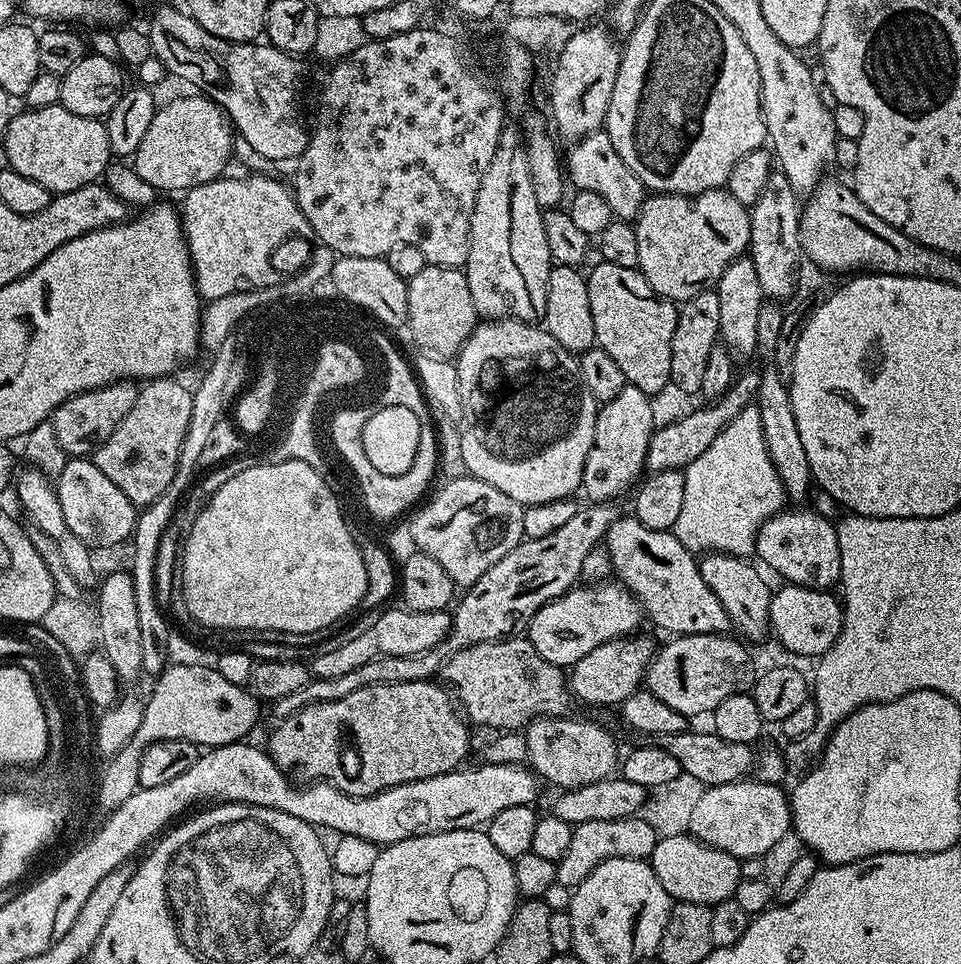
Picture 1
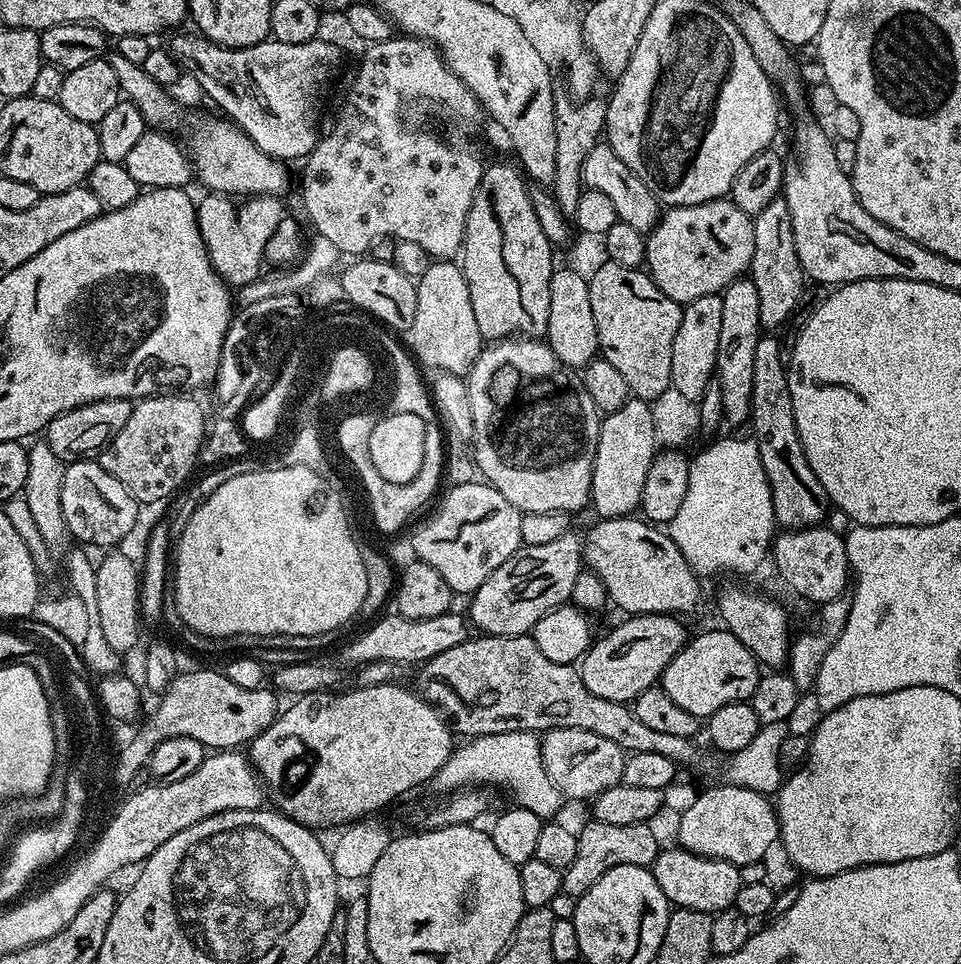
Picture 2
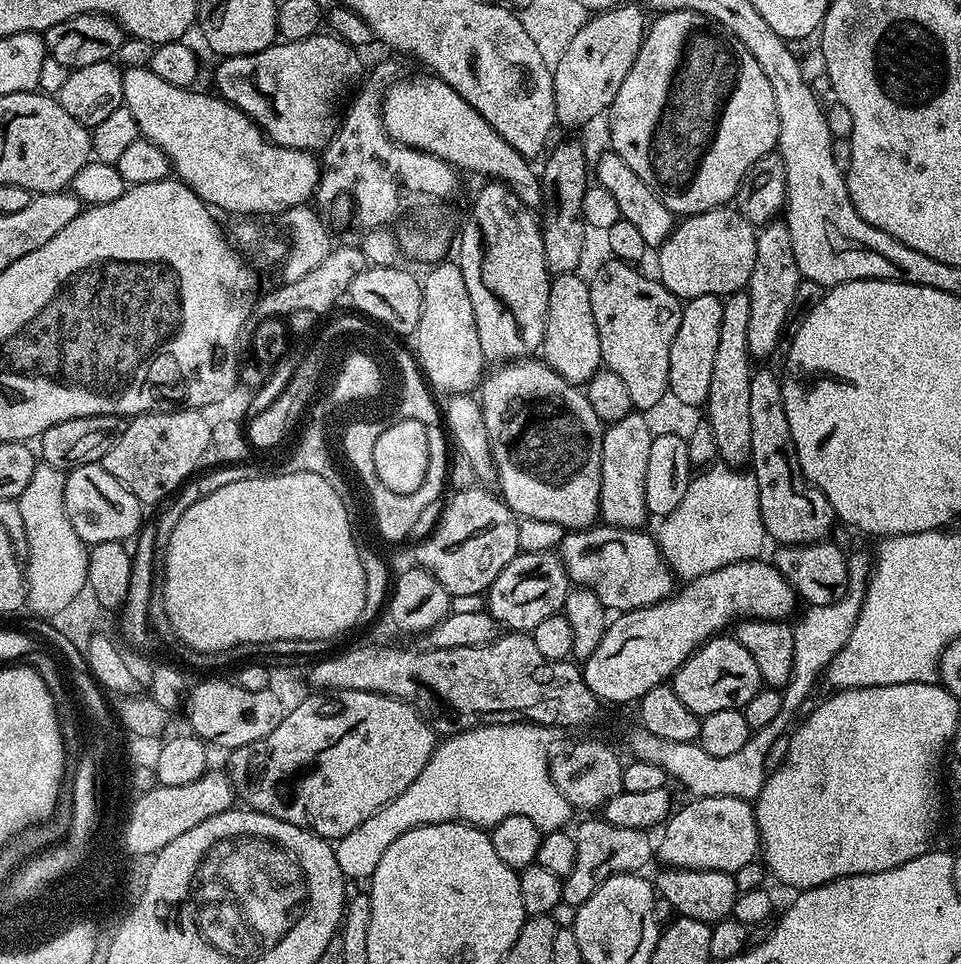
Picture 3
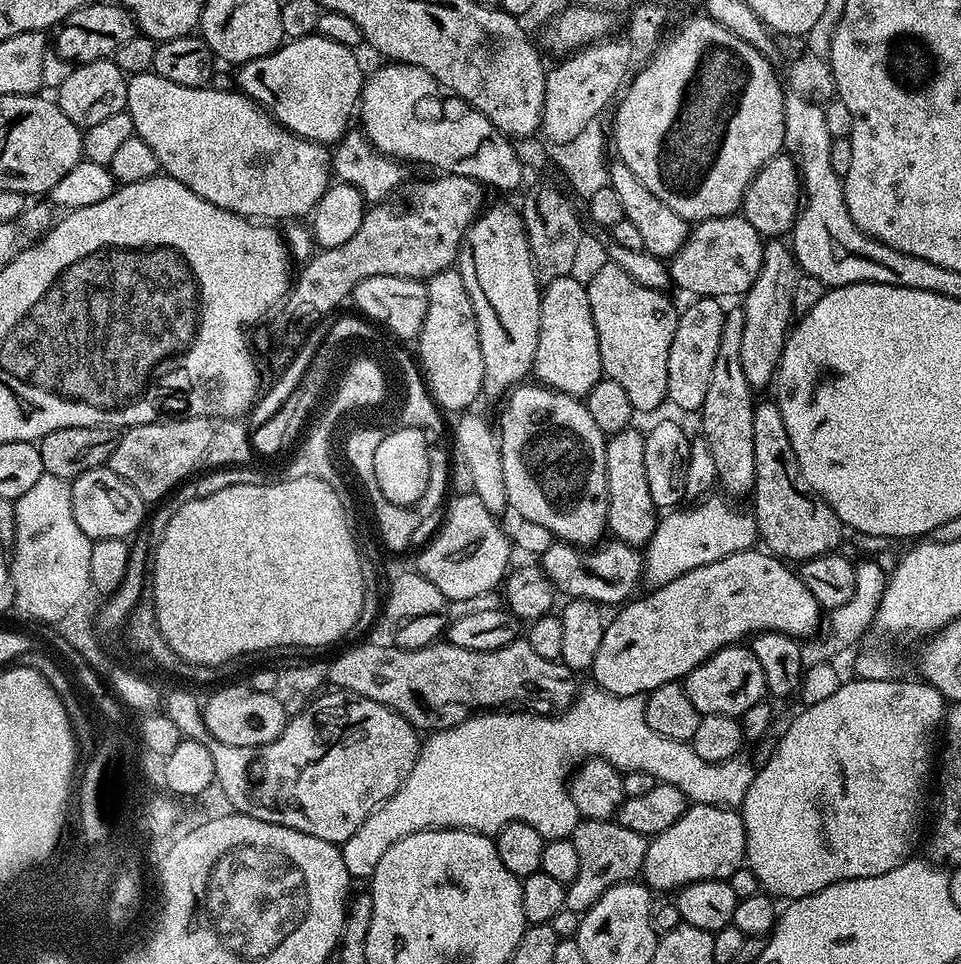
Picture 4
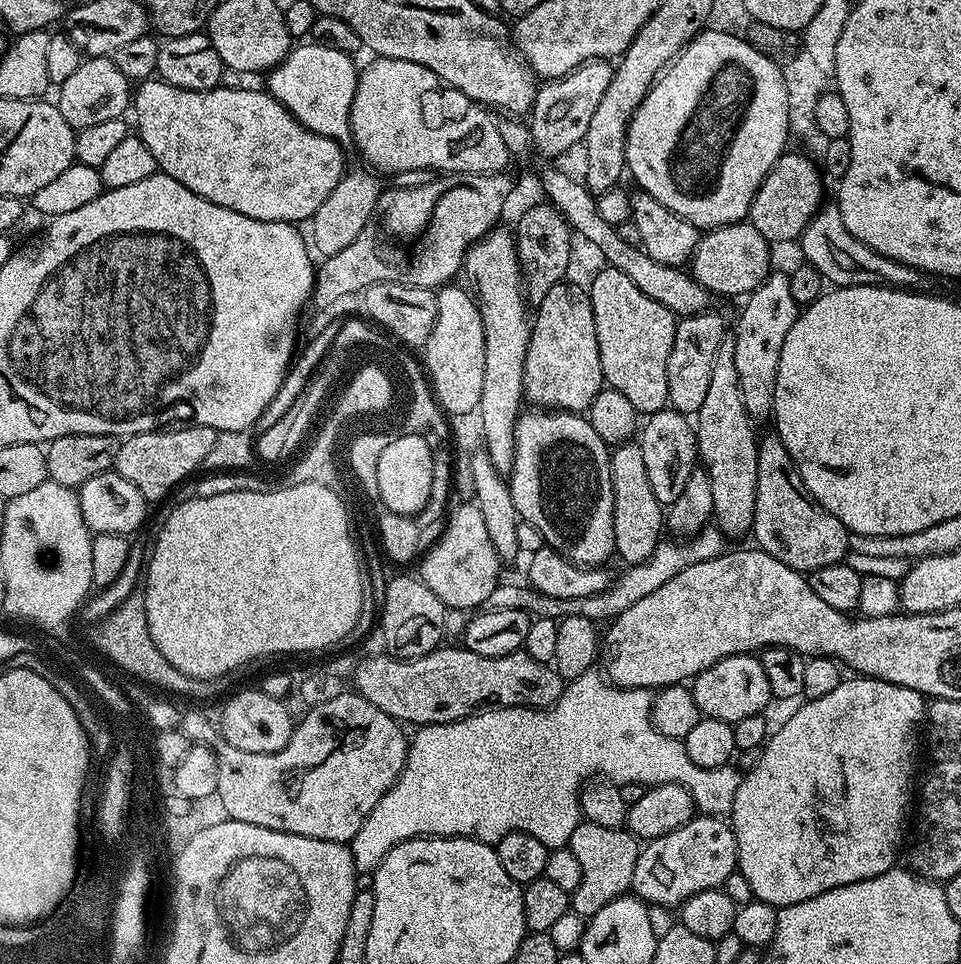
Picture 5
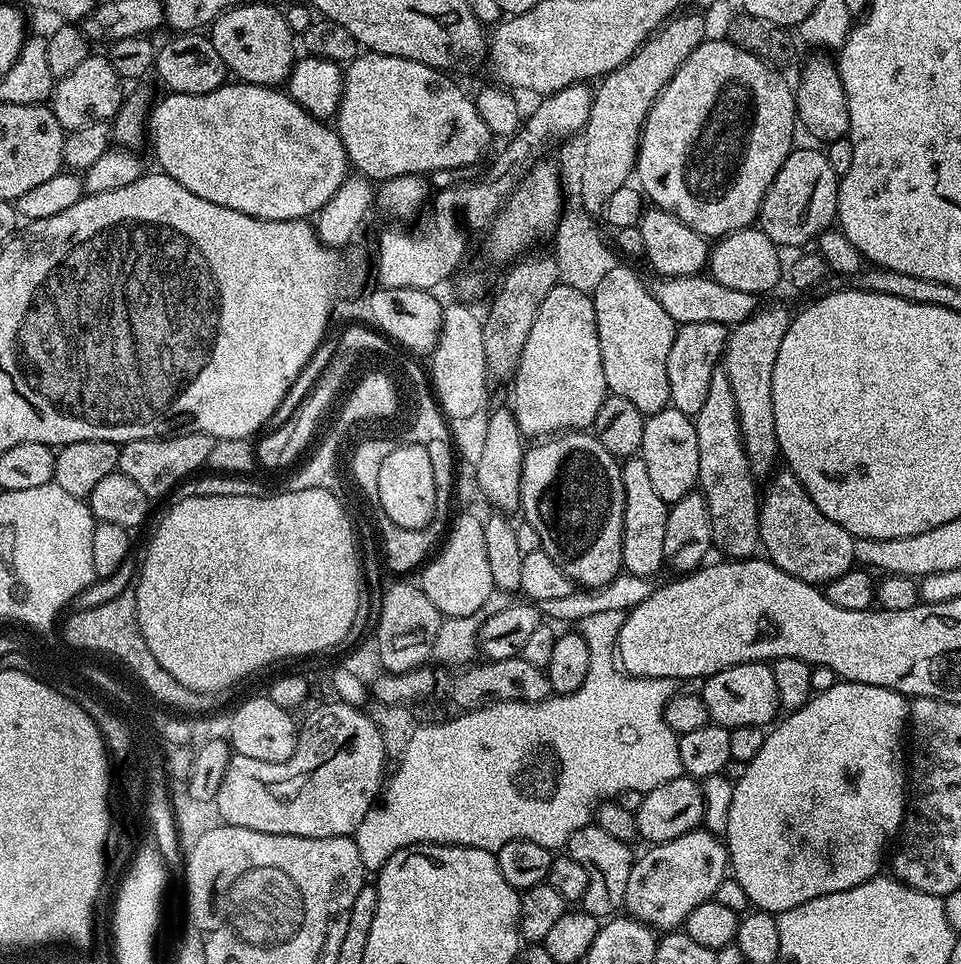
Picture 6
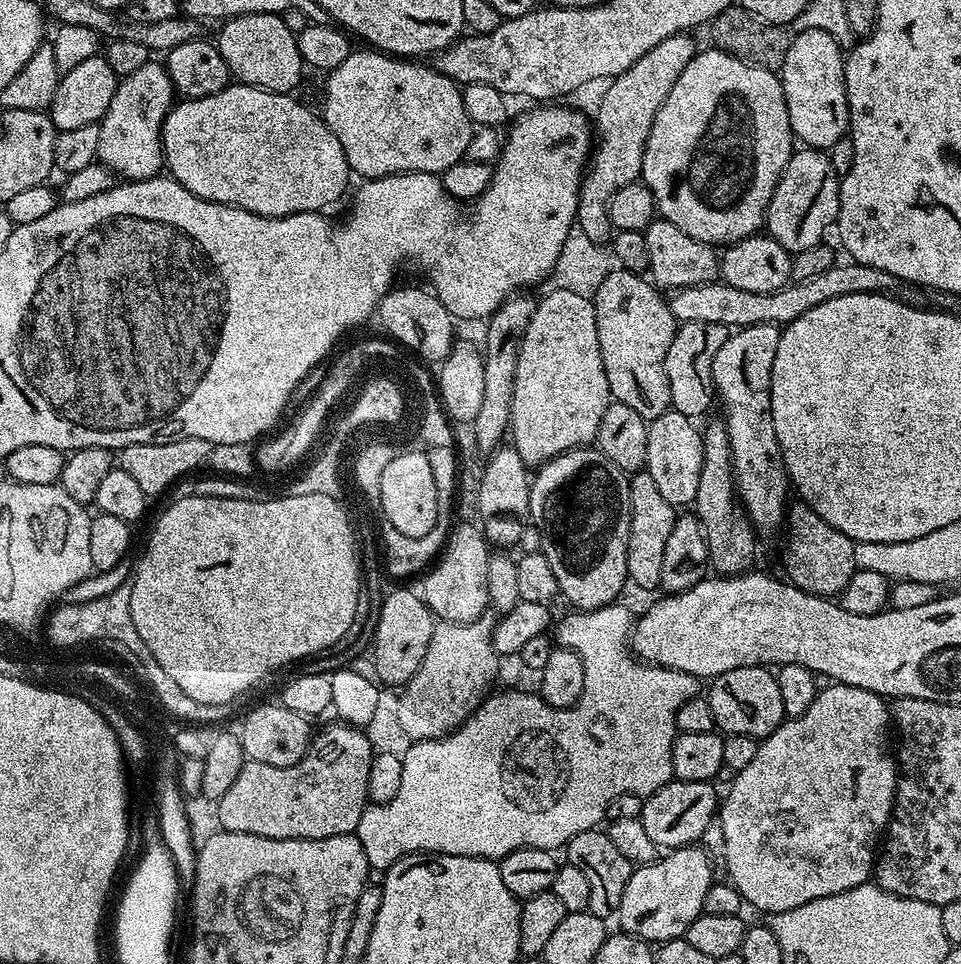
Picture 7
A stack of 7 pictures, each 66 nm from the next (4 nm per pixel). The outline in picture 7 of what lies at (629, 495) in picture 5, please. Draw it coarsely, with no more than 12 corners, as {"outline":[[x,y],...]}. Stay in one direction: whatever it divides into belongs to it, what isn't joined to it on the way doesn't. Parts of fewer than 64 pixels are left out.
{"outline":[[647,470],[629,479],[629,581],[660,588],[677,509]]}

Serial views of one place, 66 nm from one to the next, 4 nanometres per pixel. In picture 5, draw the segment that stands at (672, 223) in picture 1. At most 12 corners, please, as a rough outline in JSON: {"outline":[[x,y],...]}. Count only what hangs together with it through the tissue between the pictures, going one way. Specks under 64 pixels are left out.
{"outline":[[747,222],[705,231],[690,274],[713,297],[747,297],[773,271]]}

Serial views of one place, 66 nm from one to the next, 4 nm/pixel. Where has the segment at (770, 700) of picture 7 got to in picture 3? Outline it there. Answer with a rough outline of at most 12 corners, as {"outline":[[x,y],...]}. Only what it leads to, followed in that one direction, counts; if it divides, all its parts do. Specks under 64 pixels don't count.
{"outline":[[732,634],[713,635],[670,683],[702,718],[743,710],[762,687]]}

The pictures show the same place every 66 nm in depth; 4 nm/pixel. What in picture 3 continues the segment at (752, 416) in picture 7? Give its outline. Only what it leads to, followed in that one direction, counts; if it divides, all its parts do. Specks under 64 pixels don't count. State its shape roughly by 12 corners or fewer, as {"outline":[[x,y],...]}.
{"outline":[[788,225],[756,233],[749,356],[782,344],[801,279]]}

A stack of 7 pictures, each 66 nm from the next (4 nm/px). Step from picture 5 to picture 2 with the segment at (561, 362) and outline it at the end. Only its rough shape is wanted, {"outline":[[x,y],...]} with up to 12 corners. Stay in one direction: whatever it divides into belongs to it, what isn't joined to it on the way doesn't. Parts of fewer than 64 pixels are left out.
{"outline":[[572,267],[550,278],[546,343],[573,370],[600,343],[588,281]]}

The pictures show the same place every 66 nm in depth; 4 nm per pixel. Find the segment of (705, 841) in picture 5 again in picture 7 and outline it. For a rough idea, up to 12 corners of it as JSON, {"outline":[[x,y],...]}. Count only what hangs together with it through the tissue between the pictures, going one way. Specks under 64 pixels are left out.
{"outline":[[703,847],[633,867],[619,931],[681,939],[714,882]]}

